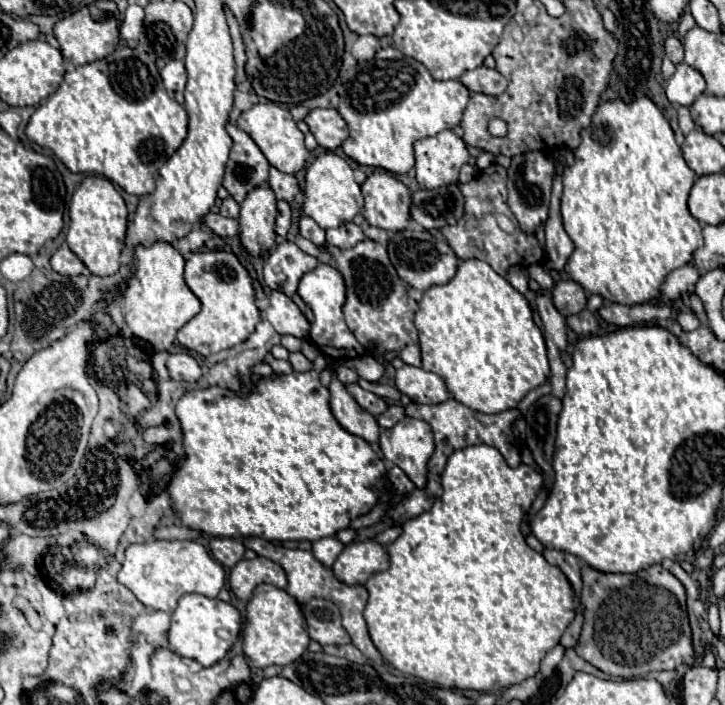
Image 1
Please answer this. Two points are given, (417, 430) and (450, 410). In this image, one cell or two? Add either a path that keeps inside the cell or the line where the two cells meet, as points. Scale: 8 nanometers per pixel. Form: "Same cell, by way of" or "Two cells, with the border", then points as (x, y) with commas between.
Two cells, with the border (405, 415), (426, 421), (432, 428), (435, 453), (428, 461), (428, 476)

